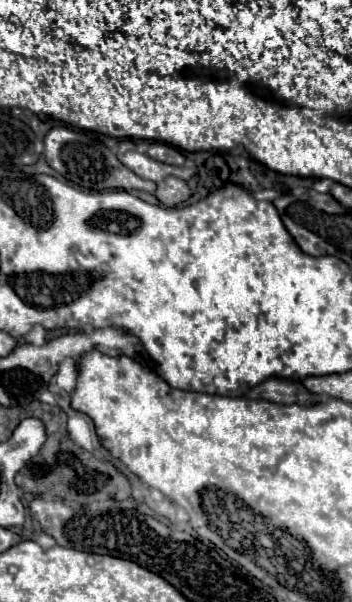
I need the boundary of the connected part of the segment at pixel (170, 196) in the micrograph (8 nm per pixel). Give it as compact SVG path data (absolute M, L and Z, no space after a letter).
M167 176L165 180L161 180L157 184L155 196L165 206L177 206L177 204L185 202L191 196L191 190L189 190L189 186L187 186L185 180L175 178L175 176Z

